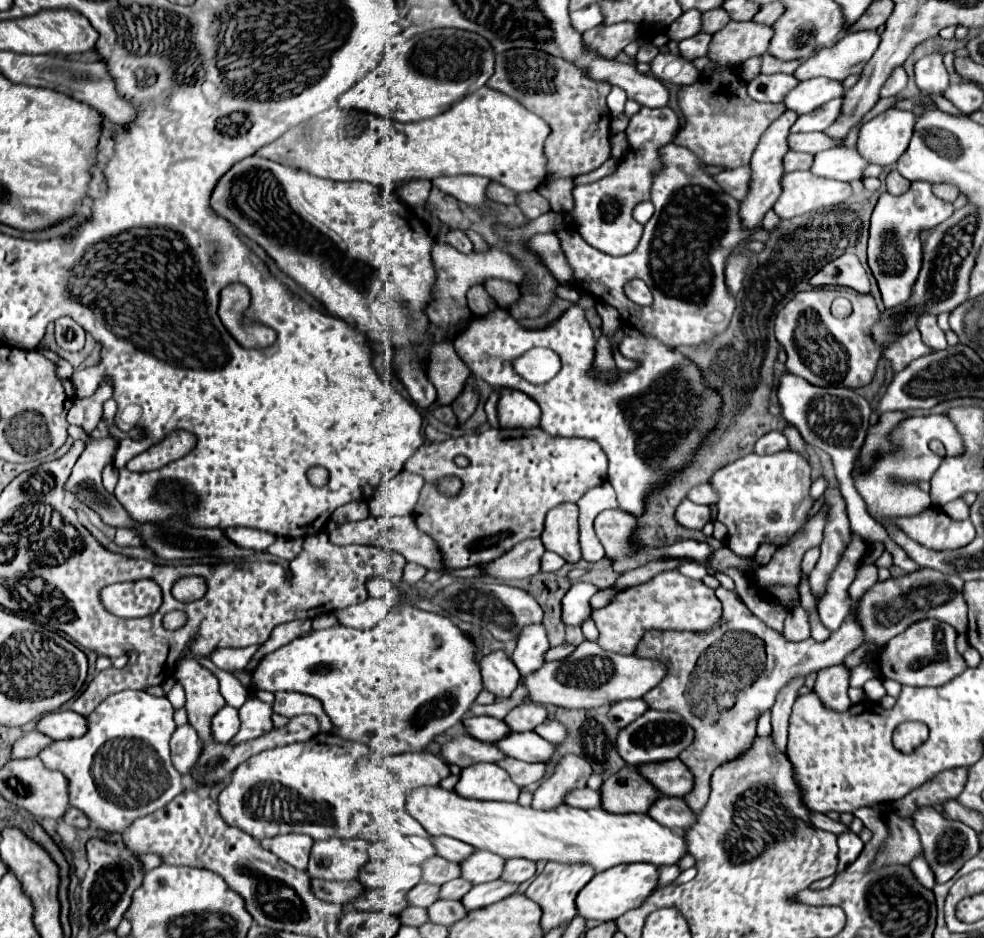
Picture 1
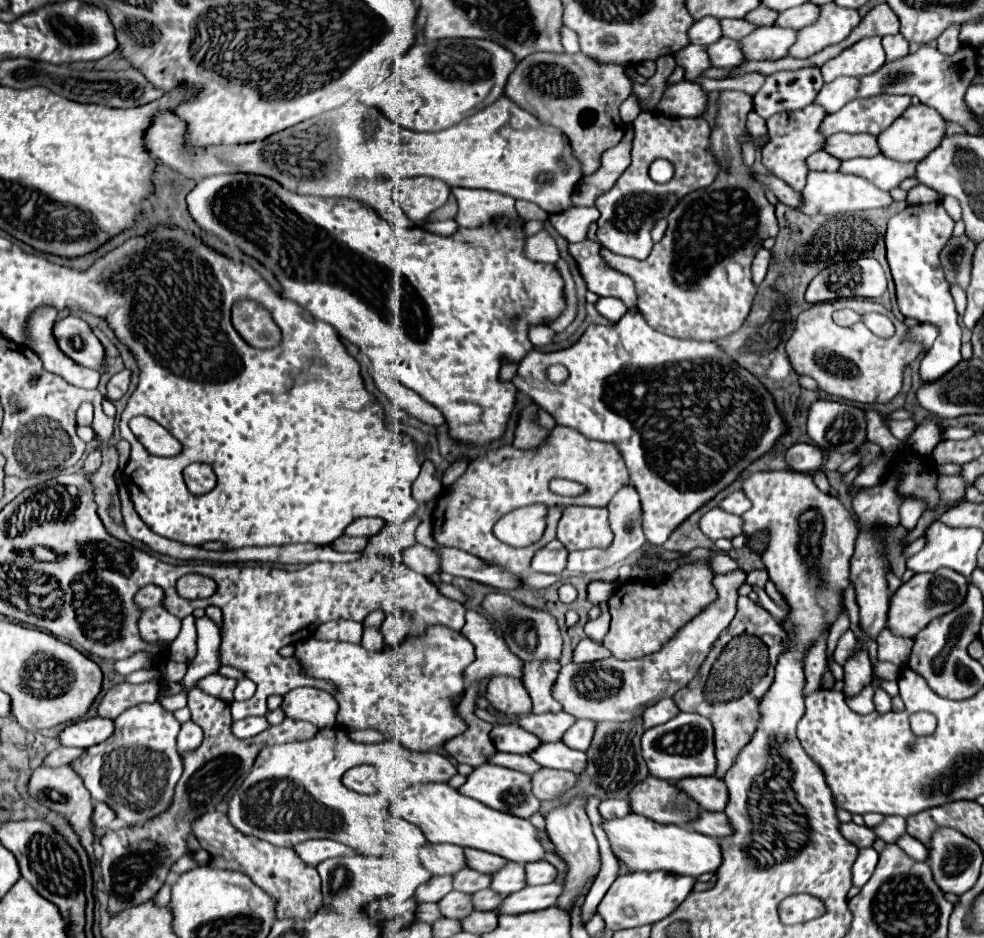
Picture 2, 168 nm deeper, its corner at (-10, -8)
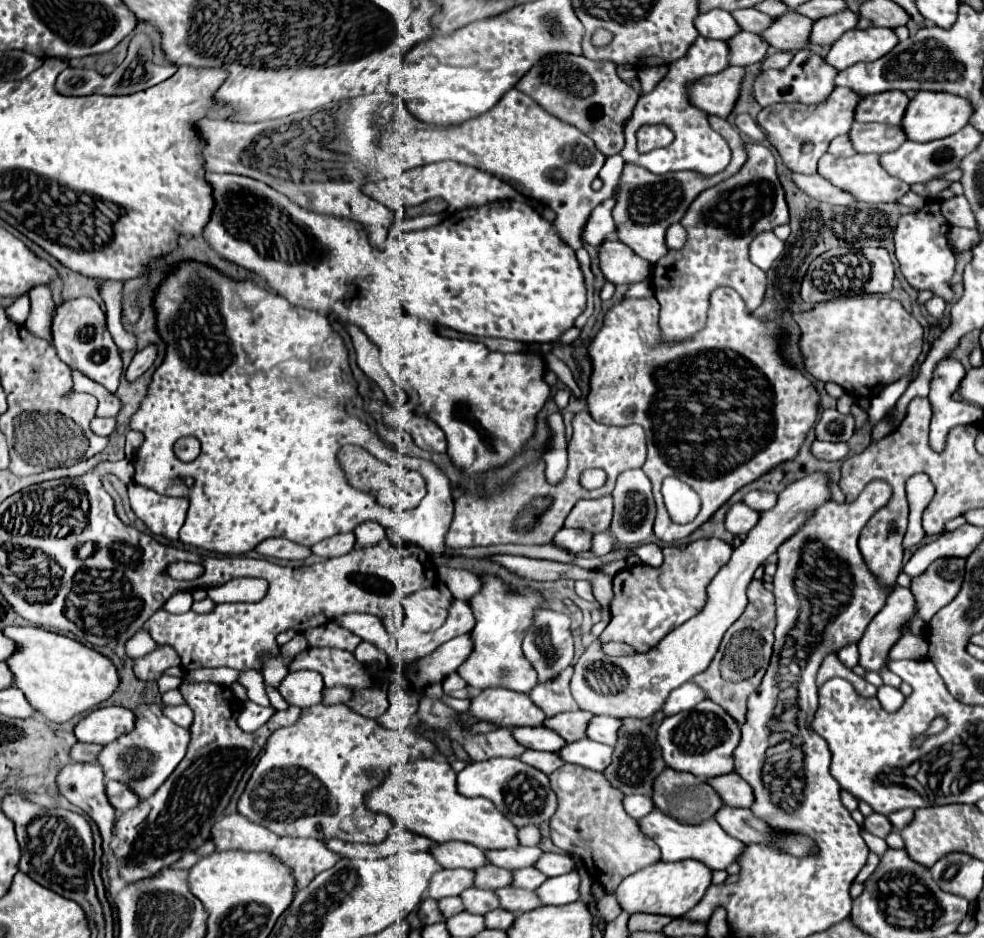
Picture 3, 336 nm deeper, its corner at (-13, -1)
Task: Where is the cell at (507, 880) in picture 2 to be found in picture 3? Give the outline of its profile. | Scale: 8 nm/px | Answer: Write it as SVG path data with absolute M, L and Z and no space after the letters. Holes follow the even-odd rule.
M524 867L524 869L516 869L512 871L514 887L522 887L522 889L536 889L538 885L542 885L542 881L546 881L546 877L542 873L538 873L536 867Z

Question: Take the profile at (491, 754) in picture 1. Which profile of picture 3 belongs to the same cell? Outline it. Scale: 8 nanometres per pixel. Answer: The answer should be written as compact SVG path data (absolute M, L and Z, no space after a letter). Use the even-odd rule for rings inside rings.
M526 749L518 759L526 765L540 769L546 775L550 775L554 769L564 765L564 761L556 753L544 753L544 751L532 751L532 749Z

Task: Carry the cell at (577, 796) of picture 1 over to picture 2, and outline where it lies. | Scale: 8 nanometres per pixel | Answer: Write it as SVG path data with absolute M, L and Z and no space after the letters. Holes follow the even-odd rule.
M603 800L599 804L599 812L605 820L623 818L623 816L631 814L631 806L629 806L629 800Z

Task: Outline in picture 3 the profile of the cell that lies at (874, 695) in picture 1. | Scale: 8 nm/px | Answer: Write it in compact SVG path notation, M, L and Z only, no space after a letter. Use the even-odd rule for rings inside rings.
M882 685L882 687L878 687L878 693L876 693L876 697L878 697L878 701L880 701L882 709L886 709L888 713L894 713L894 711L898 711L898 709L902 707L904 699L906 699L906 697L900 693L900 689L894 689L894 687L888 687L888 685Z

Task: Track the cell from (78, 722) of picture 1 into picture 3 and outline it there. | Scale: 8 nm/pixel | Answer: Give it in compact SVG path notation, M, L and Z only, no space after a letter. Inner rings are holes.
M102 707L82 717L74 727L74 735L82 743L106 745L134 727L134 713L124 707Z

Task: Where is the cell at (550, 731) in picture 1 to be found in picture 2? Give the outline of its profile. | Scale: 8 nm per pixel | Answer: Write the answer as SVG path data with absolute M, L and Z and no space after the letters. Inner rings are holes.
M577 720L563 736L563 742L569 748L577 748L577 750L587 750L591 740L595 734L595 722L593 720Z

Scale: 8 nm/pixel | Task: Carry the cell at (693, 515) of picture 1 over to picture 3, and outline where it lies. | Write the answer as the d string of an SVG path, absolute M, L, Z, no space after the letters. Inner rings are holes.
M736 503L728 509L726 517L724 517L724 527L732 533L732 535L744 535L748 533L758 521L758 511L742 505L742 503Z

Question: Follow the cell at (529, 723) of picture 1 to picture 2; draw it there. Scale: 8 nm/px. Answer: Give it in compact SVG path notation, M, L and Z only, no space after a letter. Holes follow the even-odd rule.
M557 712L557 714L521 716L513 722L519 724L521 728L525 728L527 732L535 734L543 742L559 742L563 738L563 734L567 732L567 728L571 728L571 724L575 724L575 720L577 718L567 712Z

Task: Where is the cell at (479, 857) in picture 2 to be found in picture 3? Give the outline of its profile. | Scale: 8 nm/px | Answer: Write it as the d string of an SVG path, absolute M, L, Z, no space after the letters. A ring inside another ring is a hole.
M518 847L518 849L498 849L498 851L486 851L488 863L504 869L522 869L534 865L538 857L542 855L540 847Z

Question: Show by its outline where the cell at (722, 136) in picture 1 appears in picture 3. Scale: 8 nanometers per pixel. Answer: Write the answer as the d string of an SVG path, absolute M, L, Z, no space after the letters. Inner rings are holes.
M788 11L774 19L772 25L760 33L760 37L778 51L798 51L808 45L810 29L812 19Z

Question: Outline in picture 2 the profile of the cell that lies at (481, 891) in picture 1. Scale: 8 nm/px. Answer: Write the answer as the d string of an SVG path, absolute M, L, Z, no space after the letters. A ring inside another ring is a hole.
M551 882L543 886L527 886L507 896L497 912L499 914L523 914L523 912L551 908L557 904L557 898L561 896L561 892L563 892L563 884L559 882Z

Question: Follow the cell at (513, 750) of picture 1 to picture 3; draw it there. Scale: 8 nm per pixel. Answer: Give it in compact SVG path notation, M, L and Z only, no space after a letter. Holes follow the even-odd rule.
M580 739L574 743L566 743L558 751L558 755L566 763L582 765L592 771L602 771L610 763L610 749L612 747L608 747L608 745L602 745L602 743L596 743L590 739Z

